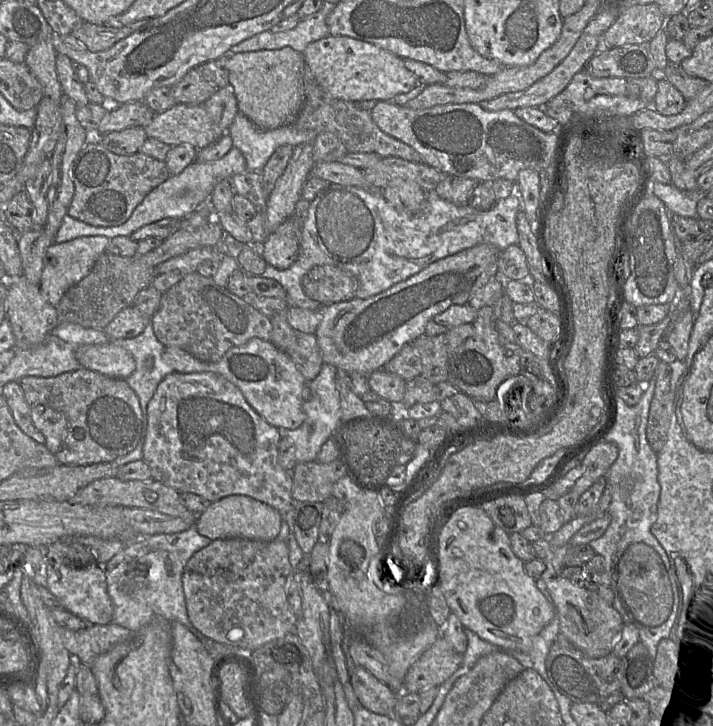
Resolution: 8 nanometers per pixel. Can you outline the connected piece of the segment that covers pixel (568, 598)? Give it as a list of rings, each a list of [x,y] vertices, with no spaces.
[[[561,576],[550,579],[547,589],[559,618],[560,634],[589,658],[602,658],[612,653],[625,626],[622,616],[613,605],[597,593]]]

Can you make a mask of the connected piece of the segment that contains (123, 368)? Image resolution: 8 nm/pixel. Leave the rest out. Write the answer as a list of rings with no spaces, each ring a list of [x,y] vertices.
[[[112,343],[82,345],[75,356],[83,368],[113,378],[126,379],[136,368],[133,355]]]

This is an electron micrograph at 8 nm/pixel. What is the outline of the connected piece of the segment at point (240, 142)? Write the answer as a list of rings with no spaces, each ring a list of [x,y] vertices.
[[[241,113],[235,116],[228,133],[232,137],[233,147],[243,153],[248,171],[254,173],[262,173],[269,158],[279,146],[313,143],[318,135],[313,130],[299,130],[292,125],[262,129]]]

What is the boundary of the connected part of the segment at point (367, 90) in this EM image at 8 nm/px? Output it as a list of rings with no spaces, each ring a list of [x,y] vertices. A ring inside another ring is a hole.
[[[329,35],[310,43],[302,52],[307,69],[333,98],[360,102],[388,101],[412,90],[419,84],[401,57],[369,42],[349,36]]]

